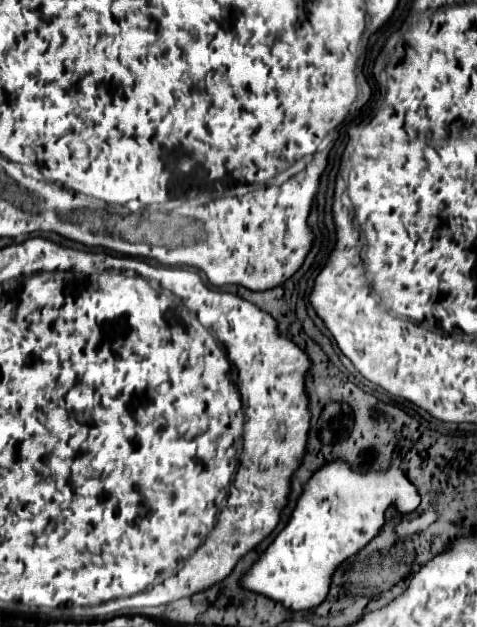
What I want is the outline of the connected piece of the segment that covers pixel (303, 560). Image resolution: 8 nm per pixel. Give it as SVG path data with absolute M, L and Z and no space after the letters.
M337 458L333 462L327 462L321 466L305 484L303 492L297 500L297 506L287 522L287 526L275 536L275 540L267 546L261 560L263 564L253 564L245 576L241 576L241 588L247 592L261 594L273 602L283 604L291 610L311 610L317 608L321 602L325 602L329 594L329 586L333 582L335 570L351 556L355 556L361 548L365 548L373 538L379 536L383 524L385 524L385 512L389 508L395 508L397 514L409 514L419 506L421 498L413 482L407 478L407 474L397 468L389 466L387 470L371 470L371 472L359 472L353 470L351 464Z

